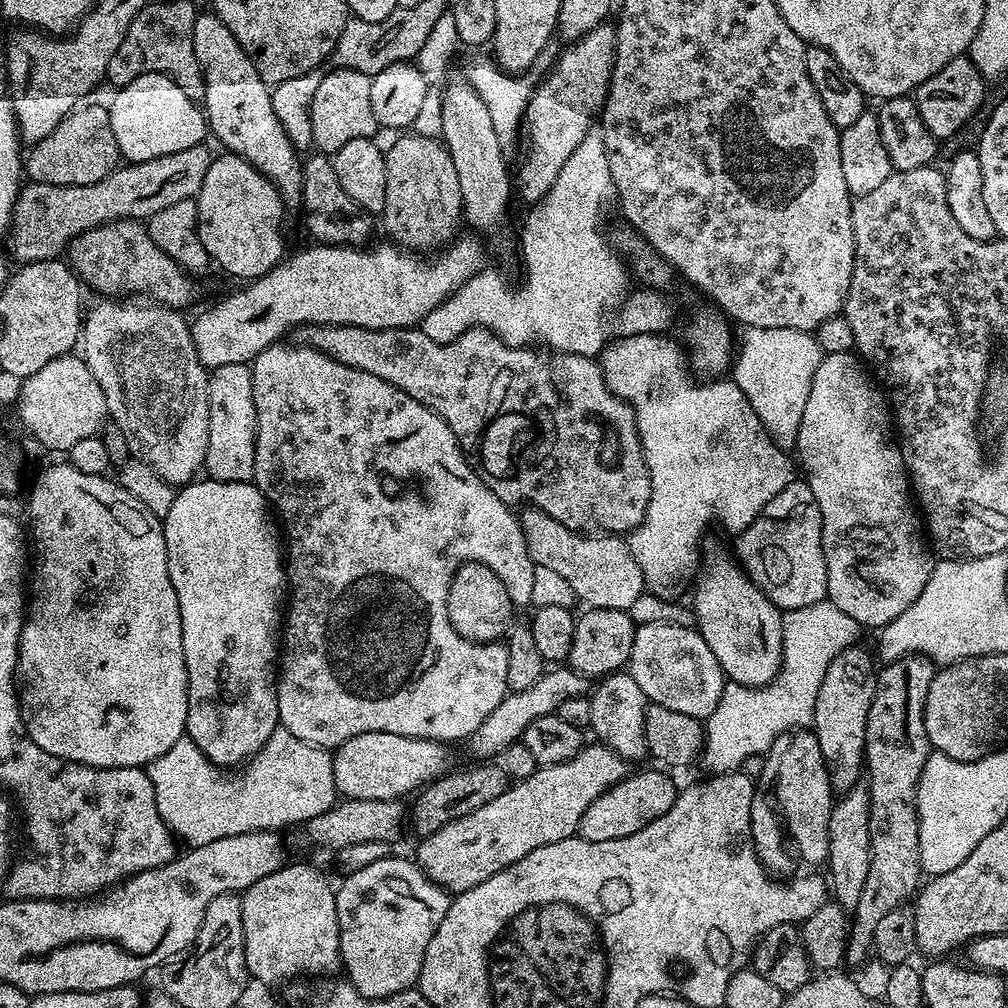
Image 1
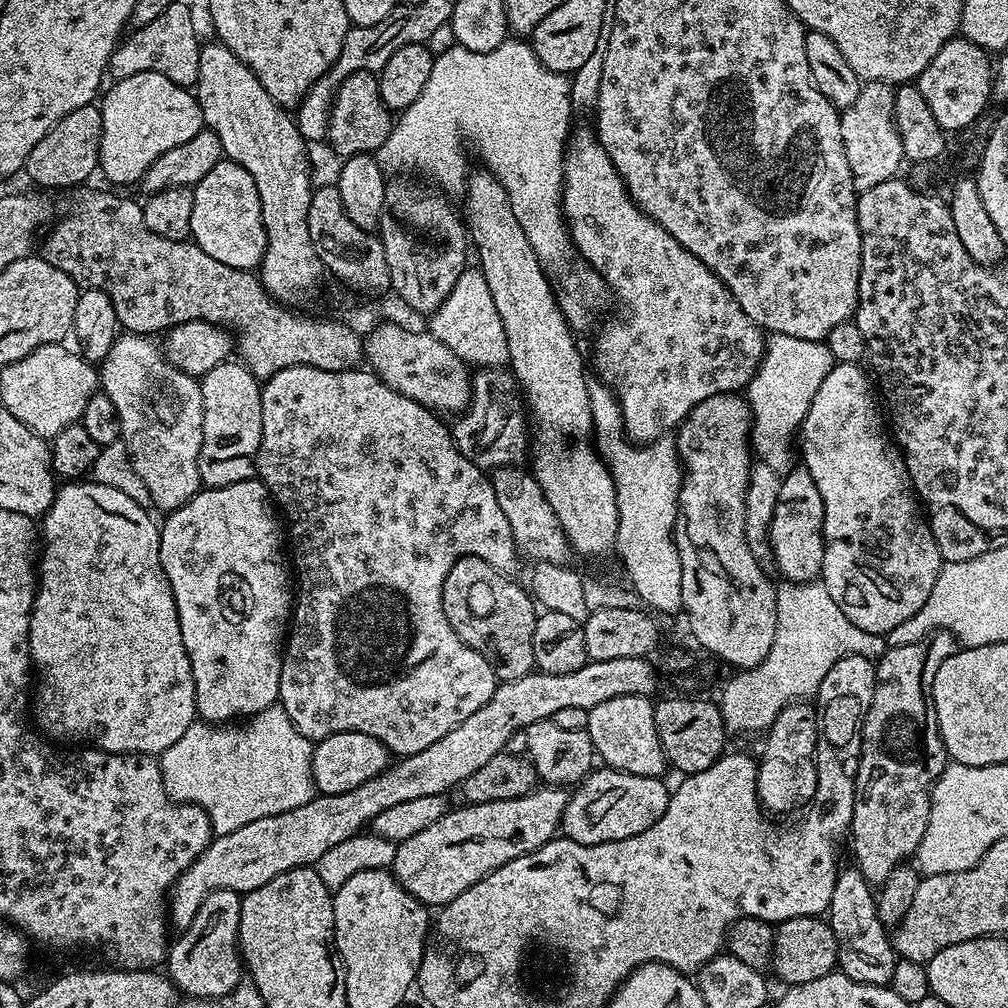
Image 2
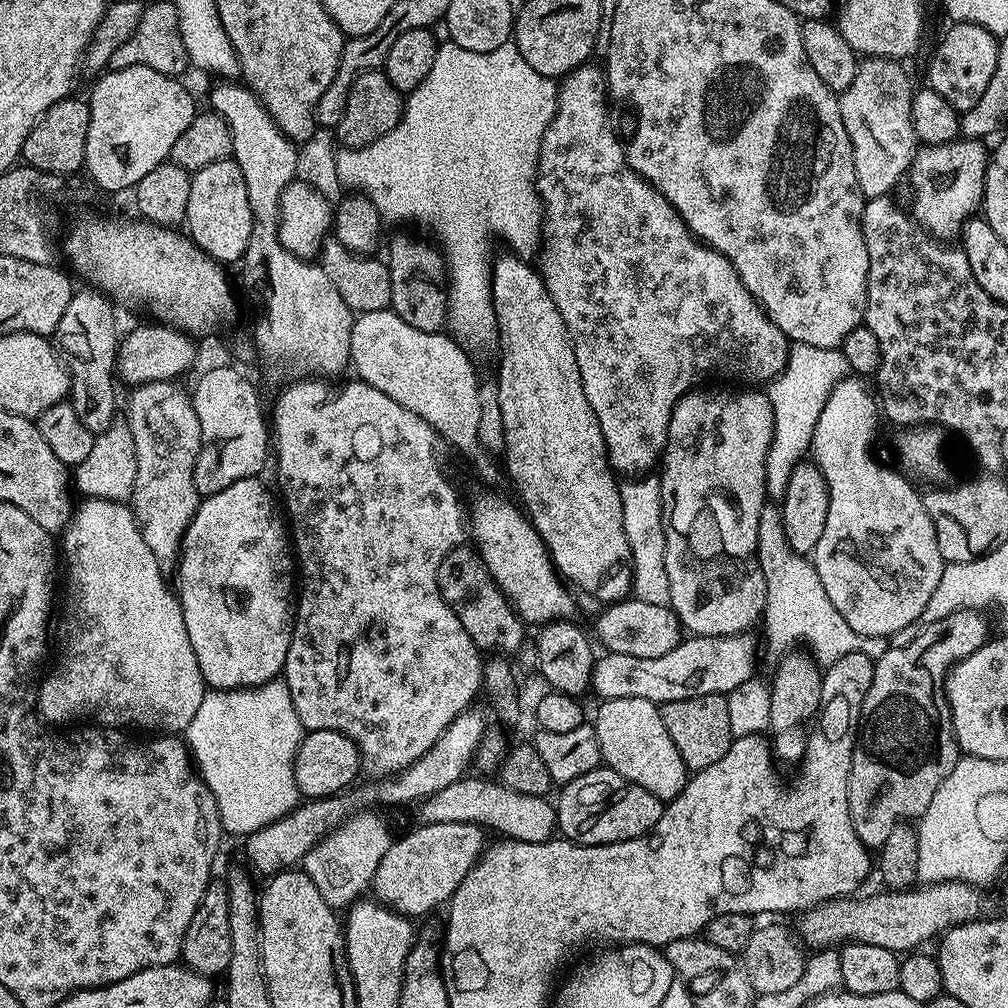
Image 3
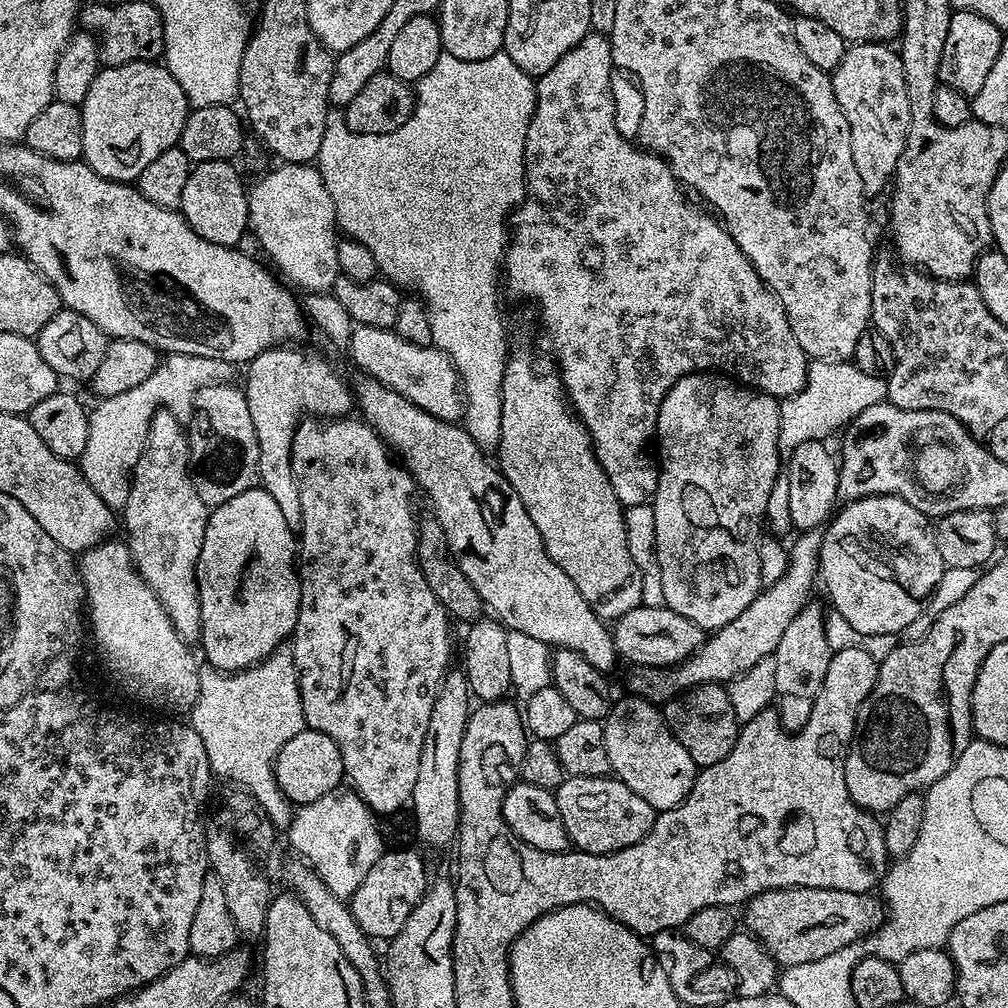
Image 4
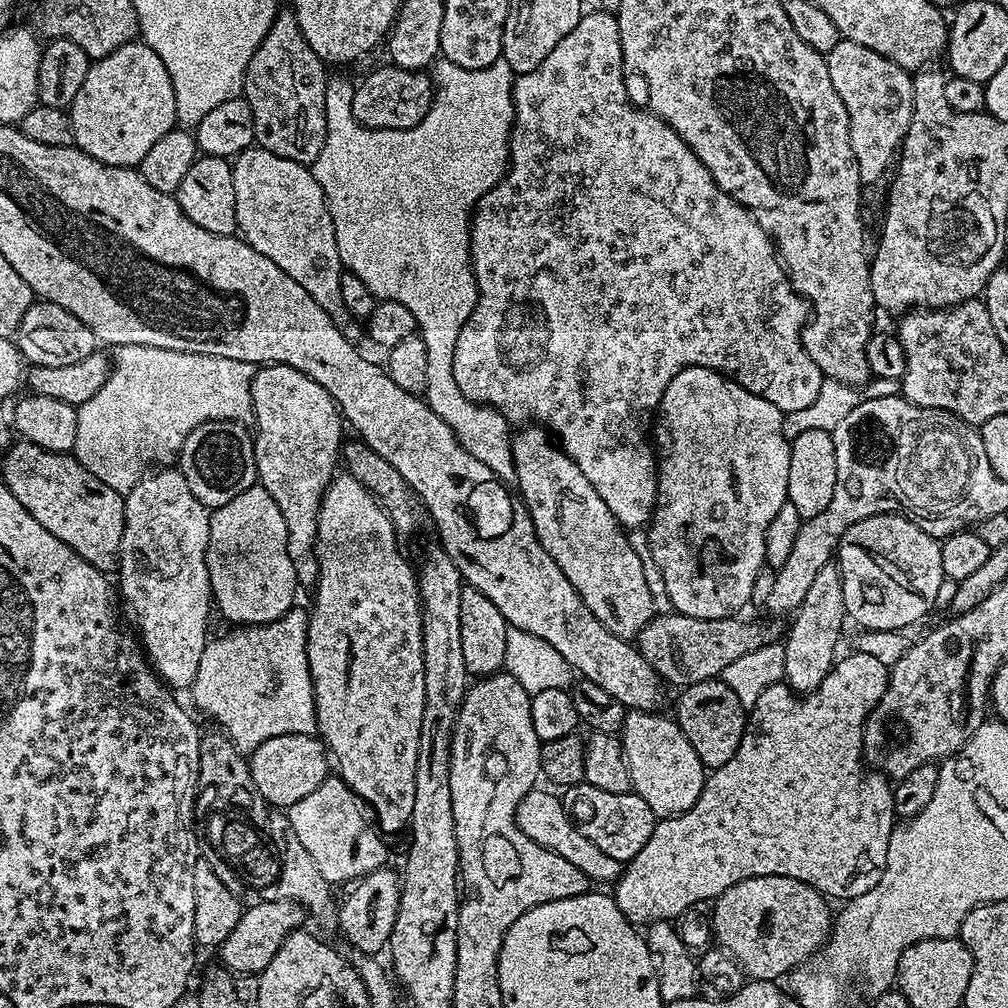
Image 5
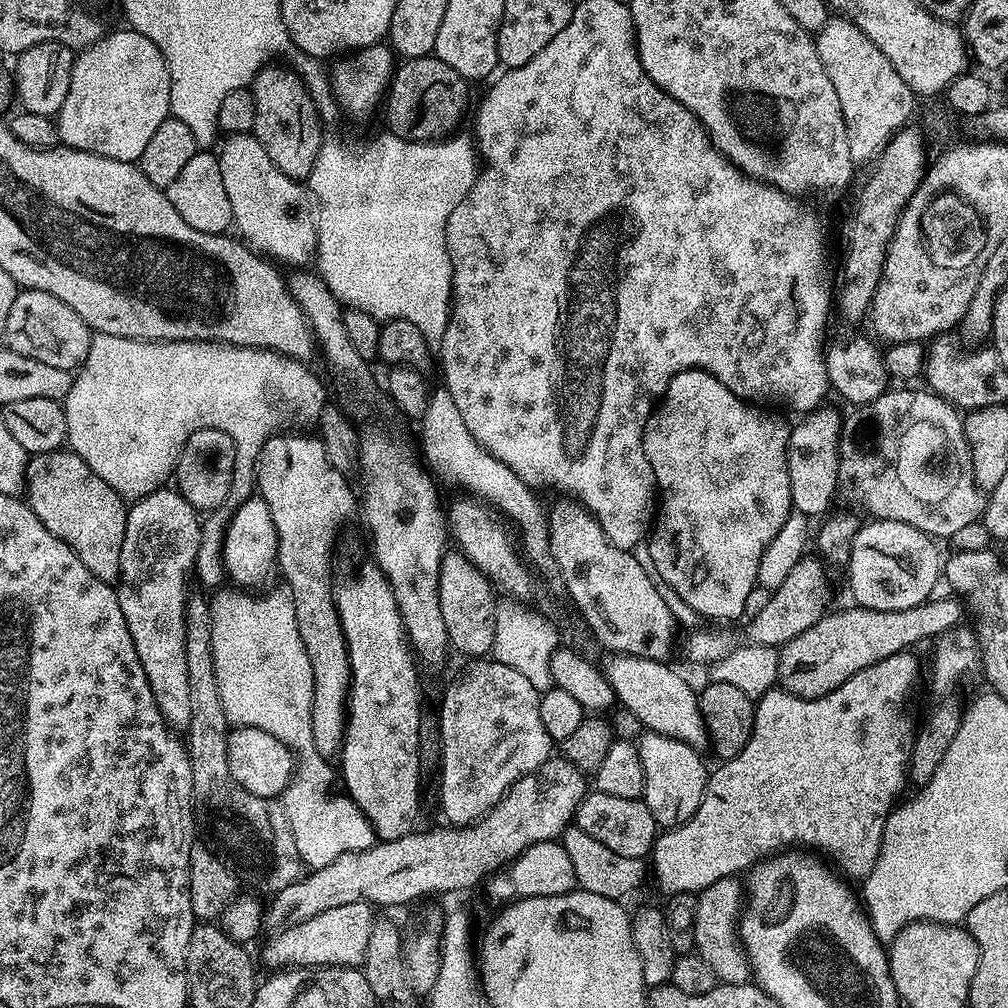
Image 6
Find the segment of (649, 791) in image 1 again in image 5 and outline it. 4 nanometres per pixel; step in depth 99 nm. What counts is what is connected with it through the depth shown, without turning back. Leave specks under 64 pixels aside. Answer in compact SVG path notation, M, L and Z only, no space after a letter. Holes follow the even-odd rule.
M575 784L563 789L562 799L564 809L568 816L576 823L578 830L598 846L605 854L610 854L610 858L618 858L621 862L633 860L650 842L650 834L656 825L657 816L642 802L642 798L635 792L623 792L622 794L610 794L606 790L598 790L598 786L589 784Z

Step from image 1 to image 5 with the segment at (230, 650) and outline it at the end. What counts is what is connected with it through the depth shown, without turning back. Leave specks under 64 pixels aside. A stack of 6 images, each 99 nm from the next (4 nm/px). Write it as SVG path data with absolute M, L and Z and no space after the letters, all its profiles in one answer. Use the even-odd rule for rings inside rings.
M253 486L242 490L238 498L230 498L226 506L215 509L211 513L206 566L210 574L215 611L217 608L229 620L229 625L269 624L285 616L297 603L298 581L294 562L290 562L288 553L286 518L282 518L282 510L278 510L278 502L274 502L274 498L270 498L270 494L266 494L266 490L262 487Z

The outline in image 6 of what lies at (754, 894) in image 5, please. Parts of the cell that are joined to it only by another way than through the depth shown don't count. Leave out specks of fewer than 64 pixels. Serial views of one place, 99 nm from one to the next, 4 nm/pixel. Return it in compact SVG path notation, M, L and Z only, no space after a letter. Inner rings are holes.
M724 876L696 896L694 952L714 970L721 984L746 984L750 980L748 955L738 939L738 921L742 915L742 884L738 881L736 876Z

